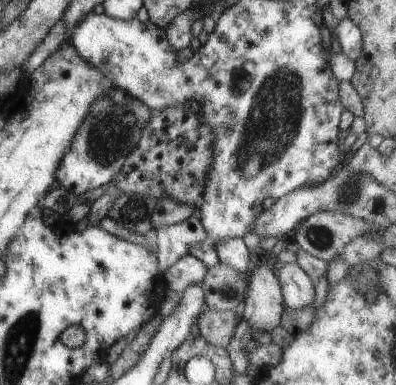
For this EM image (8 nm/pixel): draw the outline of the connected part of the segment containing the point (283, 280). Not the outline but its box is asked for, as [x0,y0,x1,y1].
[276,262,314,309]

